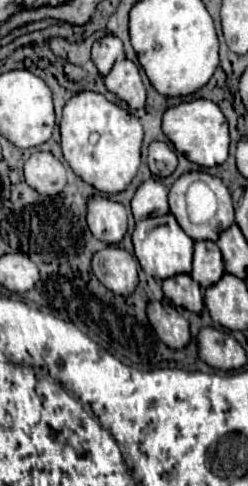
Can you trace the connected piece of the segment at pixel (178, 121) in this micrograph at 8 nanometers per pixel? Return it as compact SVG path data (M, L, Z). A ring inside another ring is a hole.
M198 98L194 102L182 102L176 108L168 108L164 118L162 118L162 130L168 136L168 140L174 144L178 152L182 152L190 162L212 168L216 164L226 162L228 158L228 122L218 108L218 104Z

